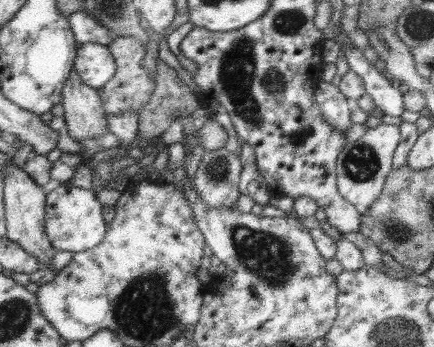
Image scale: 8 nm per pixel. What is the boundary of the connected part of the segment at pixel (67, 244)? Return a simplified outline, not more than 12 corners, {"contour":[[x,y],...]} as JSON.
{"contour":[[61,184],[45,201],[56,251],[84,252],[105,238],[93,190]]}

